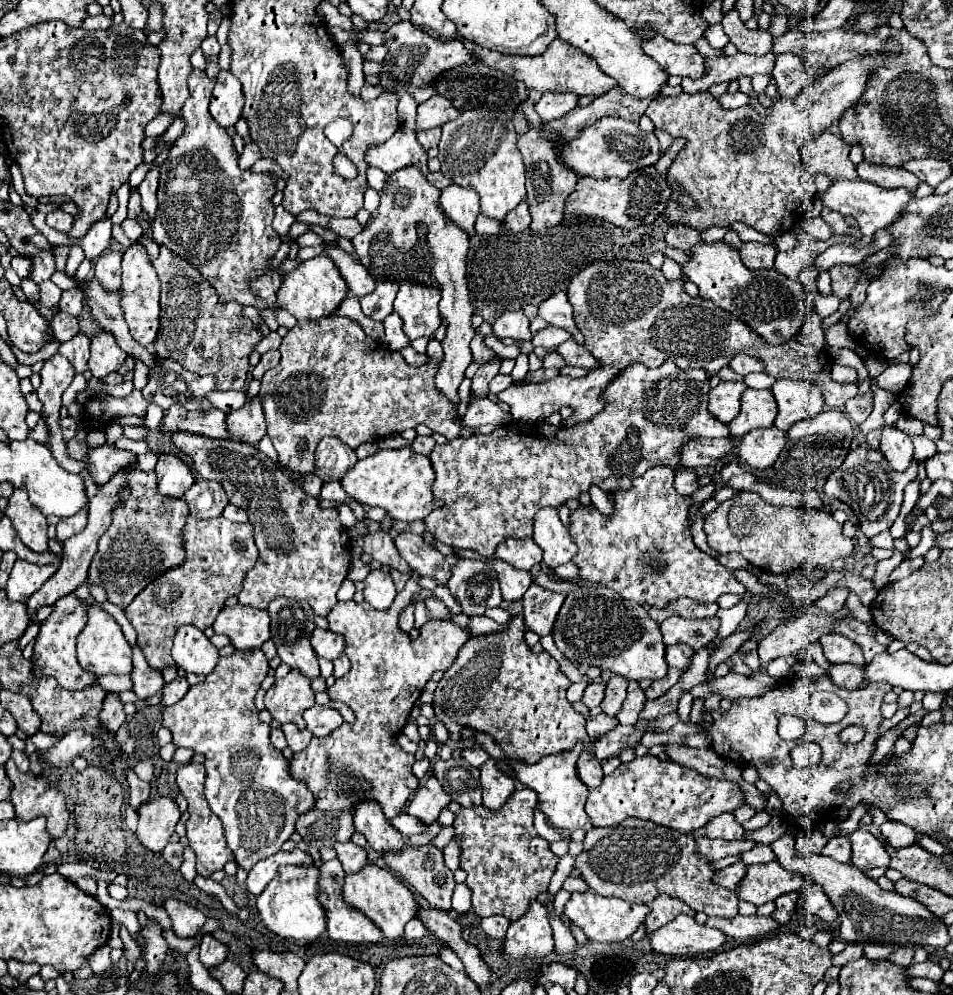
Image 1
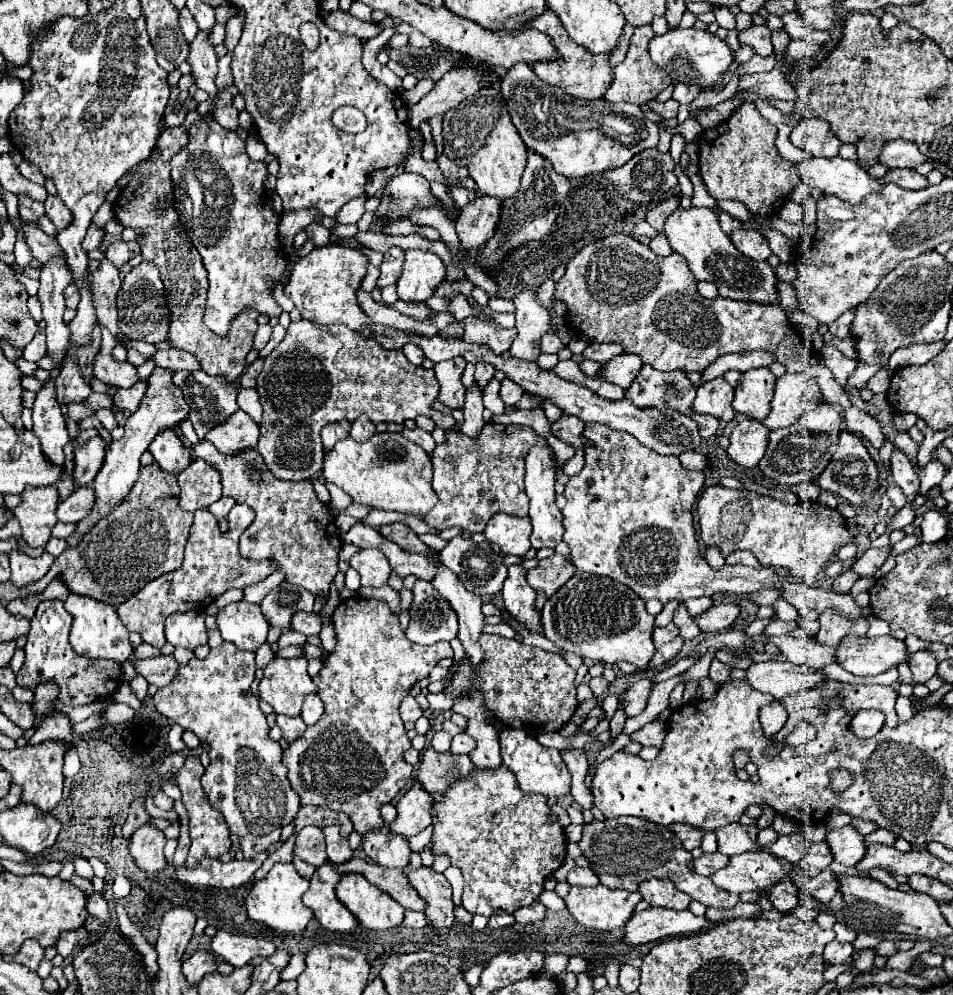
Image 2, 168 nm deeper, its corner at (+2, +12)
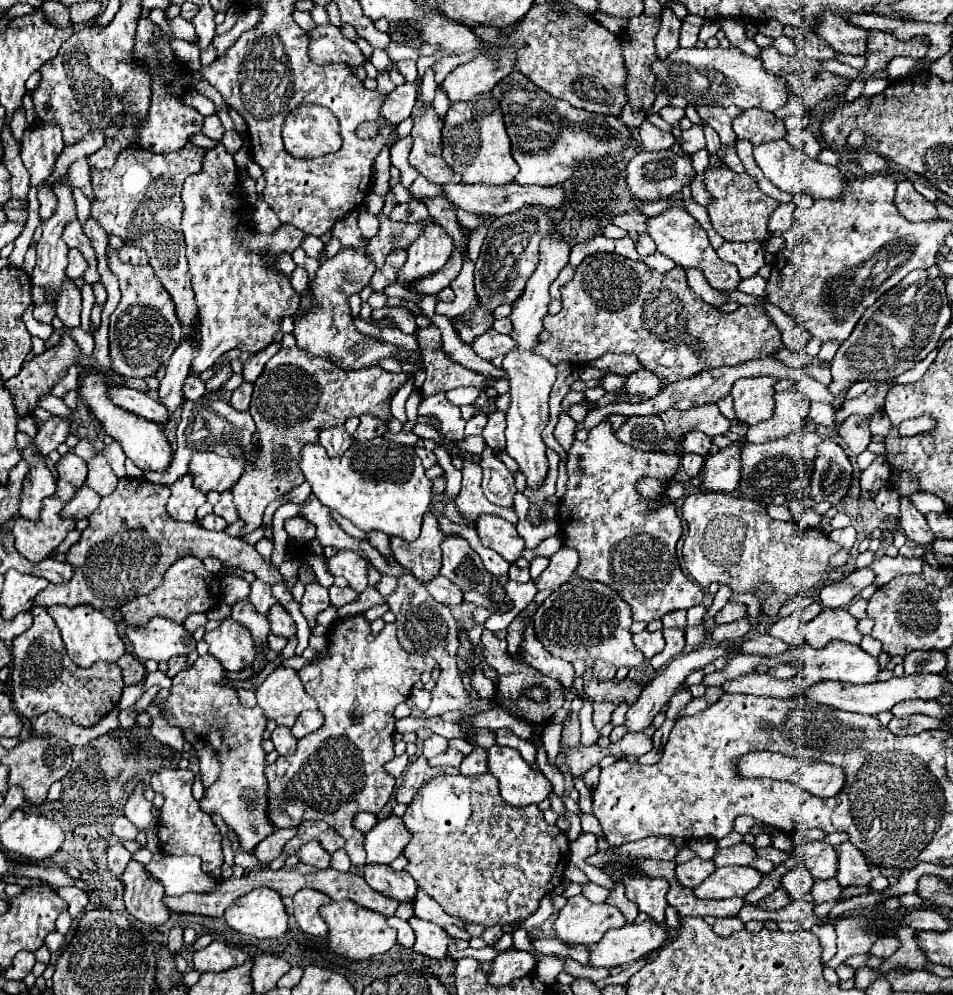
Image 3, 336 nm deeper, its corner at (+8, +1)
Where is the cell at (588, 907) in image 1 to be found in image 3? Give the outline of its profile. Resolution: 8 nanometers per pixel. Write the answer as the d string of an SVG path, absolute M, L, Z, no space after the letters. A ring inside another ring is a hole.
M576 895L560 909L554 929L564 943L594 945L588 941L598 943L608 929L624 925L626 917L622 917L620 909L614 909L608 903L592 903L584 895Z

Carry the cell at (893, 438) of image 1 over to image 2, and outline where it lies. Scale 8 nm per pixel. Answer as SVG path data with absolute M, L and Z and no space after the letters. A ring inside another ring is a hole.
M892 452L892 474L894 474L896 484L906 494L906 498L914 500L918 494L918 488L920 488L920 478L902 452Z

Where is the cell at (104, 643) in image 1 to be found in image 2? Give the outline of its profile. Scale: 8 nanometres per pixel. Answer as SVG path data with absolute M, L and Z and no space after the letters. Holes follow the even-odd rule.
M68 594L64 600L64 608L72 614L72 628L70 628L70 644L72 648L88 658L108 658L114 662L126 662L132 654L132 646L128 642L130 630L122 624L116 610L110 604L104 604L94 598L84 598L78 594Z

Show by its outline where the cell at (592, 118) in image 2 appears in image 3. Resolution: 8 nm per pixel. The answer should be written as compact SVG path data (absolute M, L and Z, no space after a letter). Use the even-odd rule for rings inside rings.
M512 71L508 77L504 77L492 89L492 95L500 101L500 107L502 107L504 125L512 141L512 157L520 167L520 173L516 175L514 181L520 185L542 185L542 187L562 185L574 173L574 169L578 167L578 161L604 161L614 153L622 153L622 149L626 149L626 145L632 141L632 129L626 127L620 117L596 115L584 109L576 109L568 101L552 97L550 93L530 83L520 71Z

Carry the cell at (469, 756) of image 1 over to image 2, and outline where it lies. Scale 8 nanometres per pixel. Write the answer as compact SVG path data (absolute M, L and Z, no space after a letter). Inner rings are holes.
M462 732L462 734L456 734L454 736L452 746L450 746L450 752L452 754L470 754L474 746L476 746L474 738L470 738L466 732Z

